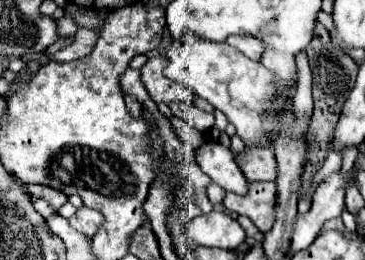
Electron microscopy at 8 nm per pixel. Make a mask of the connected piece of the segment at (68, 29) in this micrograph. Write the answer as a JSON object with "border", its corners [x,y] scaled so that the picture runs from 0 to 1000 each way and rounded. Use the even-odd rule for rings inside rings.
{"border":[[[167,65],[156,81],[156,96],[162,96],[162,150],[205,135],[205,119],[211,119],[211,96],[200,96],[200,81],[189,81],[189,65]]]}

